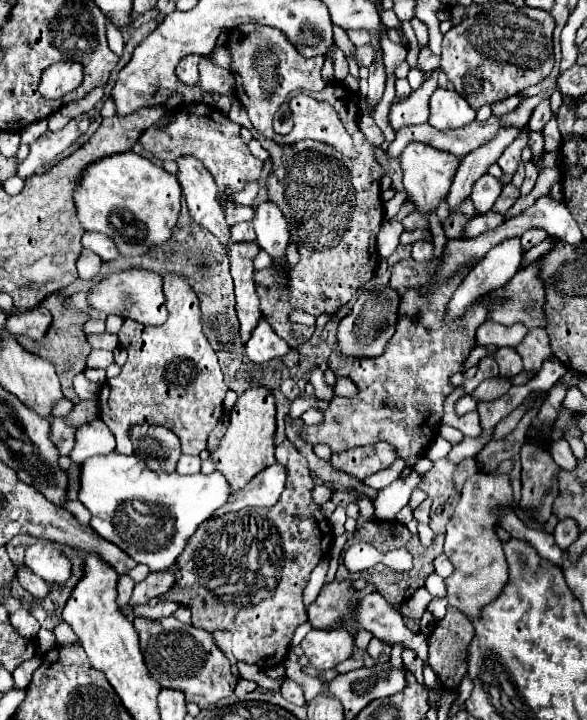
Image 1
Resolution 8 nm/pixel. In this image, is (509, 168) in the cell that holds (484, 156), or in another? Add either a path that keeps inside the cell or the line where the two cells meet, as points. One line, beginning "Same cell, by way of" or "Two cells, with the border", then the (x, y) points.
Two cells, with the border (498, 163), (498, 160), (500, 159), (500, 156), (502, 156), (502, 154), (504, 153), (504, 150), (516, 139), (516, 136), (519, 136), (520, 130)

